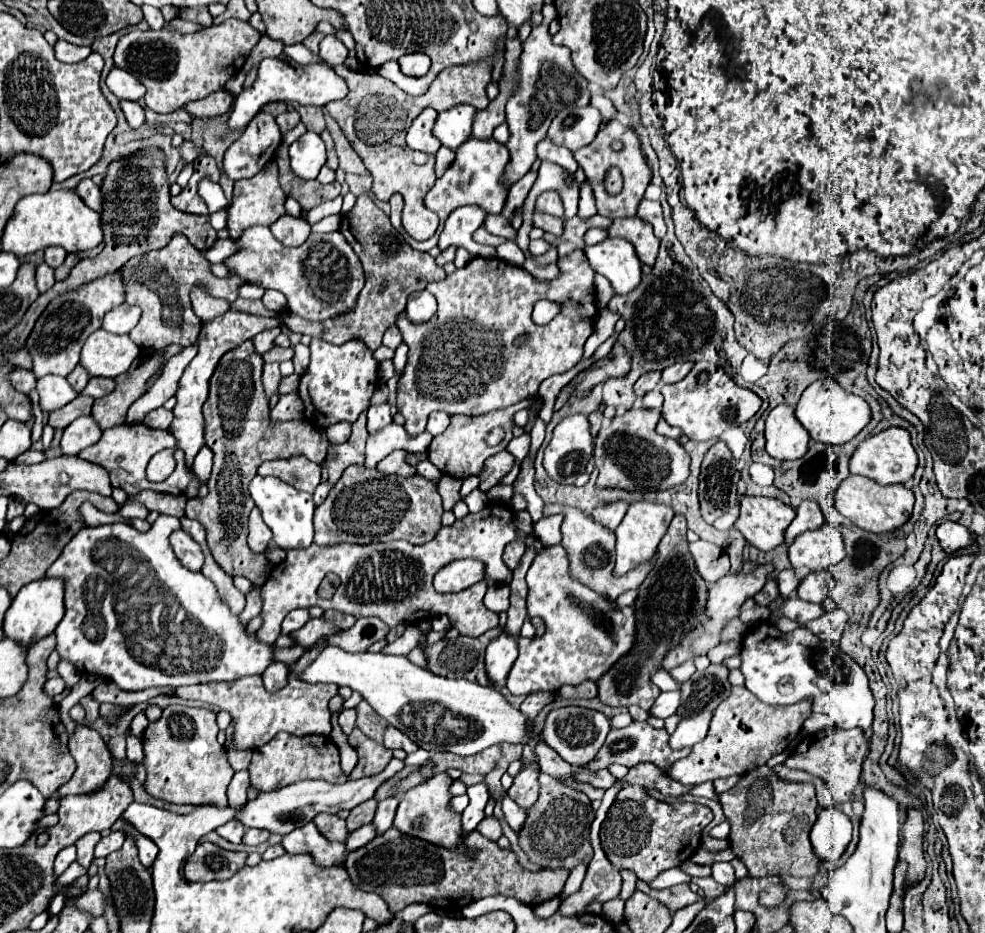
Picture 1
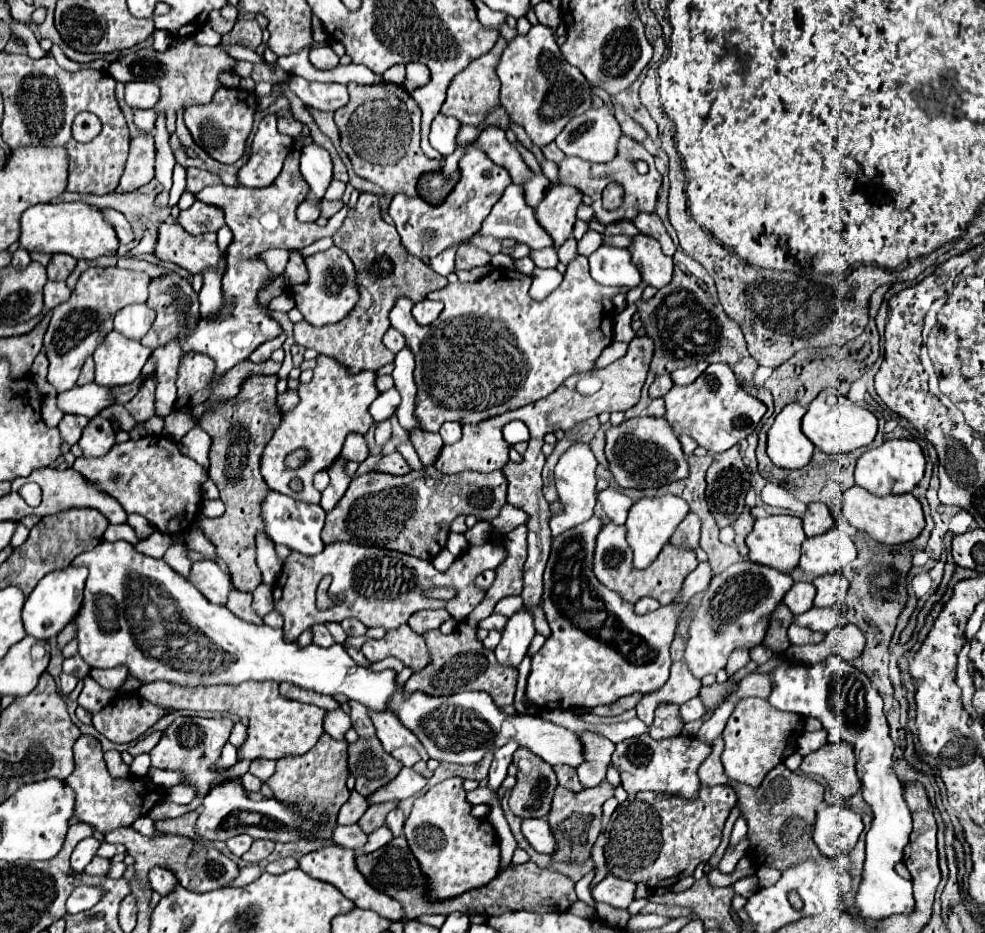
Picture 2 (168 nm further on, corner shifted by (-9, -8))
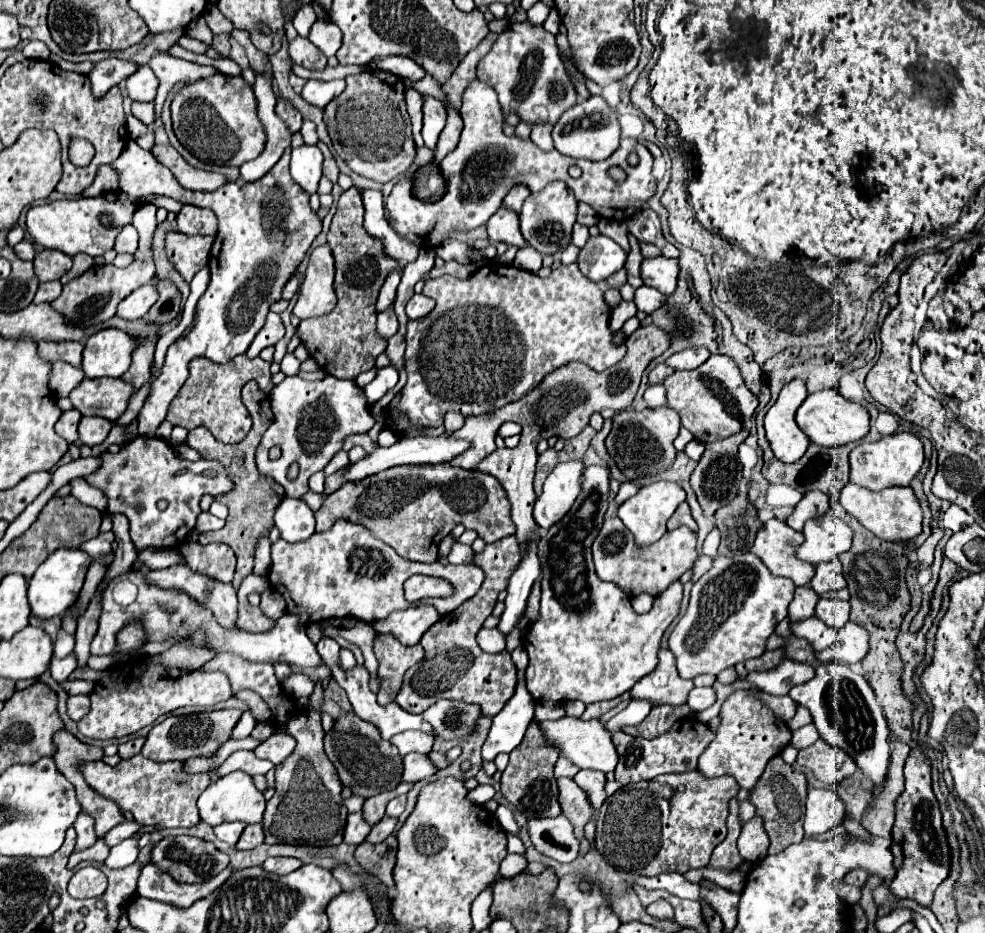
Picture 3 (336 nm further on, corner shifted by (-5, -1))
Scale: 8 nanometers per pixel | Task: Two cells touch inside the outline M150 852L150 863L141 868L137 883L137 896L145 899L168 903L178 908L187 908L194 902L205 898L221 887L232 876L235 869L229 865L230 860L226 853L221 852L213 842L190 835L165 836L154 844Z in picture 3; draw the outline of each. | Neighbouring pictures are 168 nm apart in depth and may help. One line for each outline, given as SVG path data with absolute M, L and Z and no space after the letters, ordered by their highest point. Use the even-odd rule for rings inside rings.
M190 835L165 836L154 844L151 851L150 863L154 863L157 868L161 868L162 872L175 877L177 882L186 884L208 881L213 876L221 874L230 863L226 853L221 852L213 842Z
M149 863L141 868L137 896L168 903L178 908L187 908L225 884L234 871L235 869L229 865L221 874L213 876L208 881L186 884L177 882L175 877L162 872L161 868L157 868L154 863Z

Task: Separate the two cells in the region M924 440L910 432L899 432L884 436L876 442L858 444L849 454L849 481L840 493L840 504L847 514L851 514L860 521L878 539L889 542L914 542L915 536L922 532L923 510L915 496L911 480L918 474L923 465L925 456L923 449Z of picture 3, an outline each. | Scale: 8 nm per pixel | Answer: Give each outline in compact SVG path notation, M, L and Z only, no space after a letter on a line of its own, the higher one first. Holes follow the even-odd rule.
M905 431L884 436L869 444L858 444L849 454L849 481L872 491L909 486L925 460L923 443L922 438Z
M848 481L840 493L840 504L847 514L860 521L878 539L889 542L914 542L915 536L922 532L923 510L912 487L894 486L885 490L872 491L855 482Z

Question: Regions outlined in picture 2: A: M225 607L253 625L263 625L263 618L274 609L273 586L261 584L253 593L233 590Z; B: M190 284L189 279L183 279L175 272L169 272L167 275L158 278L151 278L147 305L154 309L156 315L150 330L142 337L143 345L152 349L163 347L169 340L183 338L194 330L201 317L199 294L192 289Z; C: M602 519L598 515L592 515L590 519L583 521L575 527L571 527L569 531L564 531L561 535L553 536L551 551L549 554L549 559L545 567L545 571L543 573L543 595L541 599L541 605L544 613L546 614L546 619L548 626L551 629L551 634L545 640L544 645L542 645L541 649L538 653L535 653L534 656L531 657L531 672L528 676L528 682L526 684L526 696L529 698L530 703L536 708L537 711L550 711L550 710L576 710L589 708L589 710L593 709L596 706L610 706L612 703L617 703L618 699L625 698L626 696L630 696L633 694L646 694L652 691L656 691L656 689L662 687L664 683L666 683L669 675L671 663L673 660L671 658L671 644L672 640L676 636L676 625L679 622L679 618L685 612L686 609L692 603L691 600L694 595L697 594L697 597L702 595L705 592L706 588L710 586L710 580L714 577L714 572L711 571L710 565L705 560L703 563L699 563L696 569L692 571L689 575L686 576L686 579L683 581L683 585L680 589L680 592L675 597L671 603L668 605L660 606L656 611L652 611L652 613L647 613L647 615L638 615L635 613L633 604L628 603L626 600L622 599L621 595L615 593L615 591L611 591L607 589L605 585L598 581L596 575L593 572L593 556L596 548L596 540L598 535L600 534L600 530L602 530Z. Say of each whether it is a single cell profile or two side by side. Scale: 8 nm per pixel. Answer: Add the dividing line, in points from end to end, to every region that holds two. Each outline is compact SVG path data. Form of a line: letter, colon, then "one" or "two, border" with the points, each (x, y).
A: two, border (253, 593), (250, 605), (263, 617)
B: one
C: one

